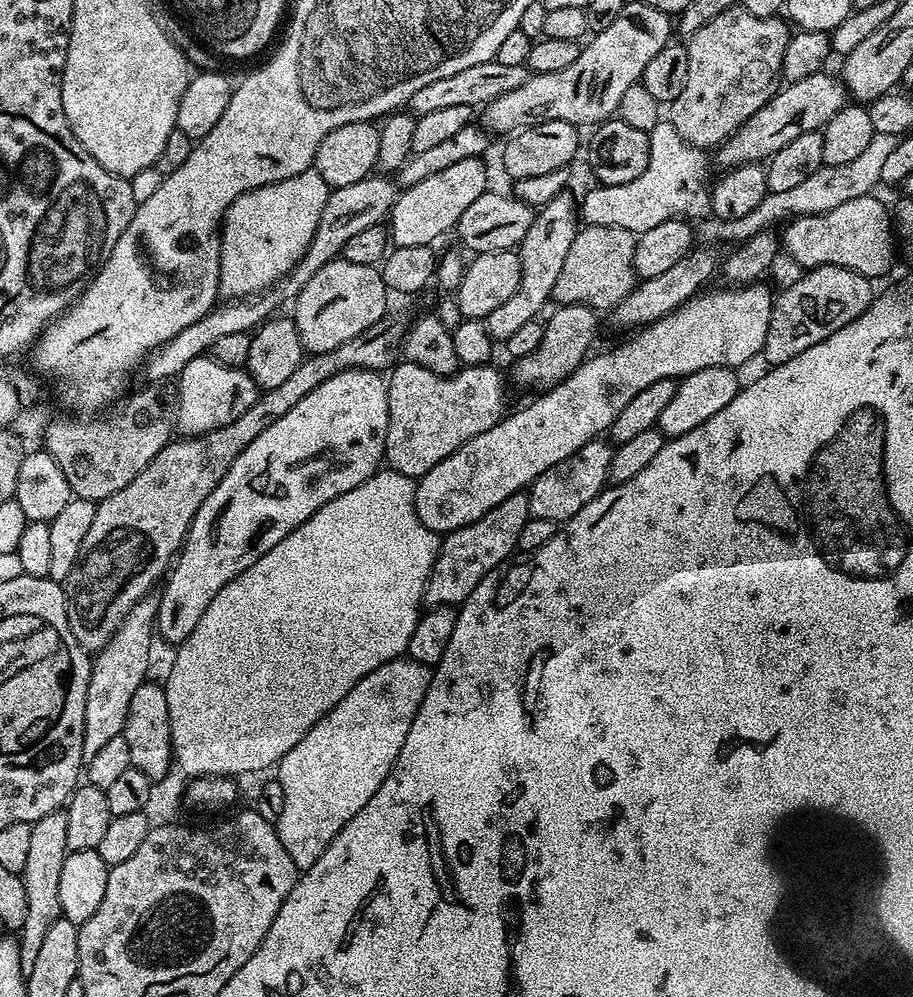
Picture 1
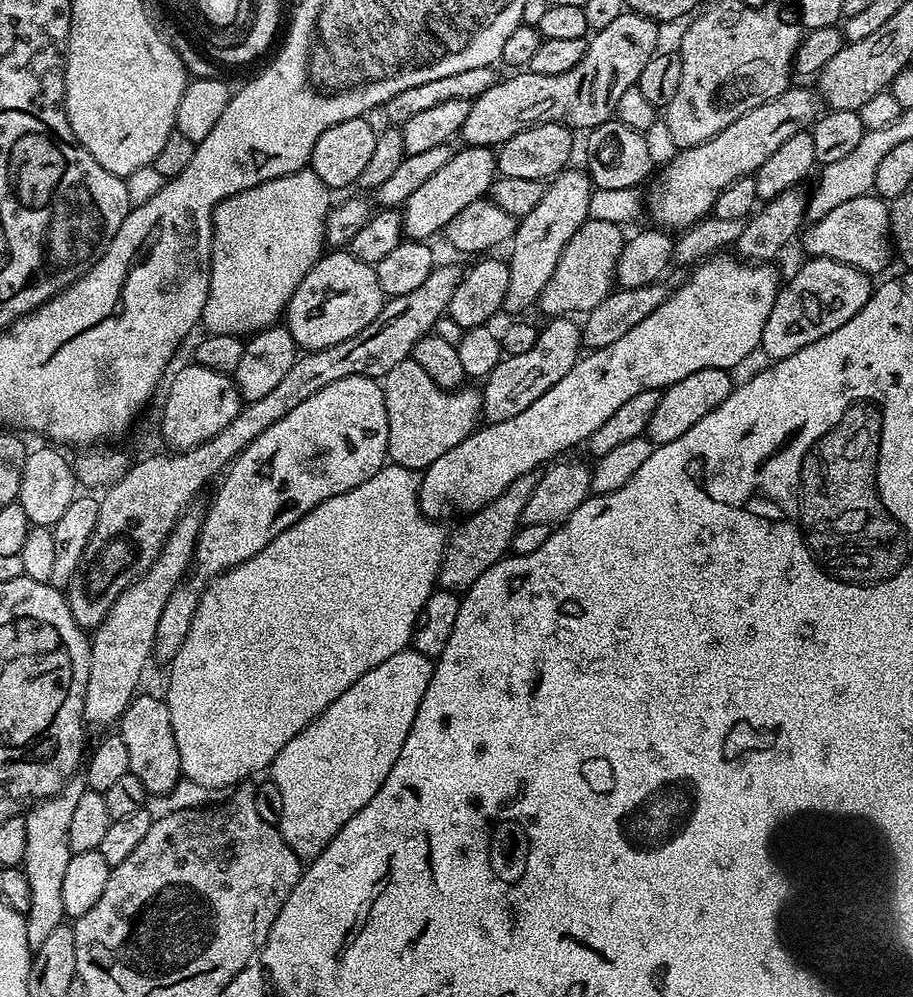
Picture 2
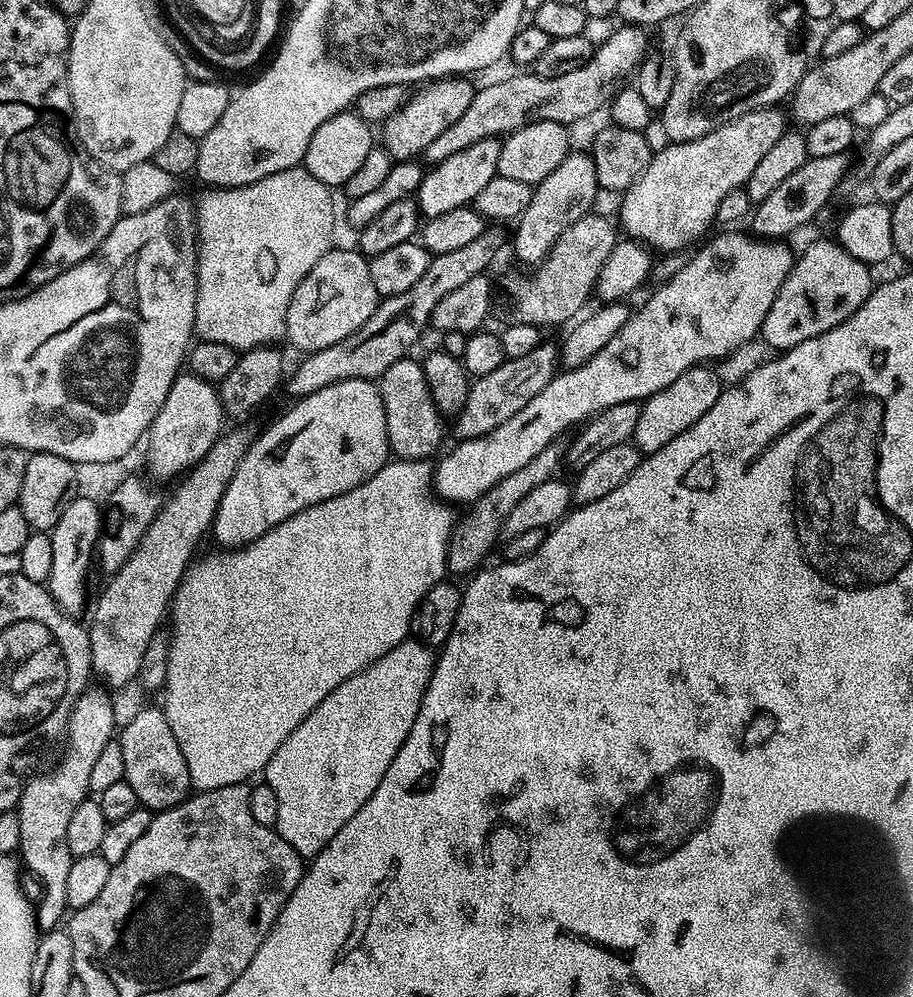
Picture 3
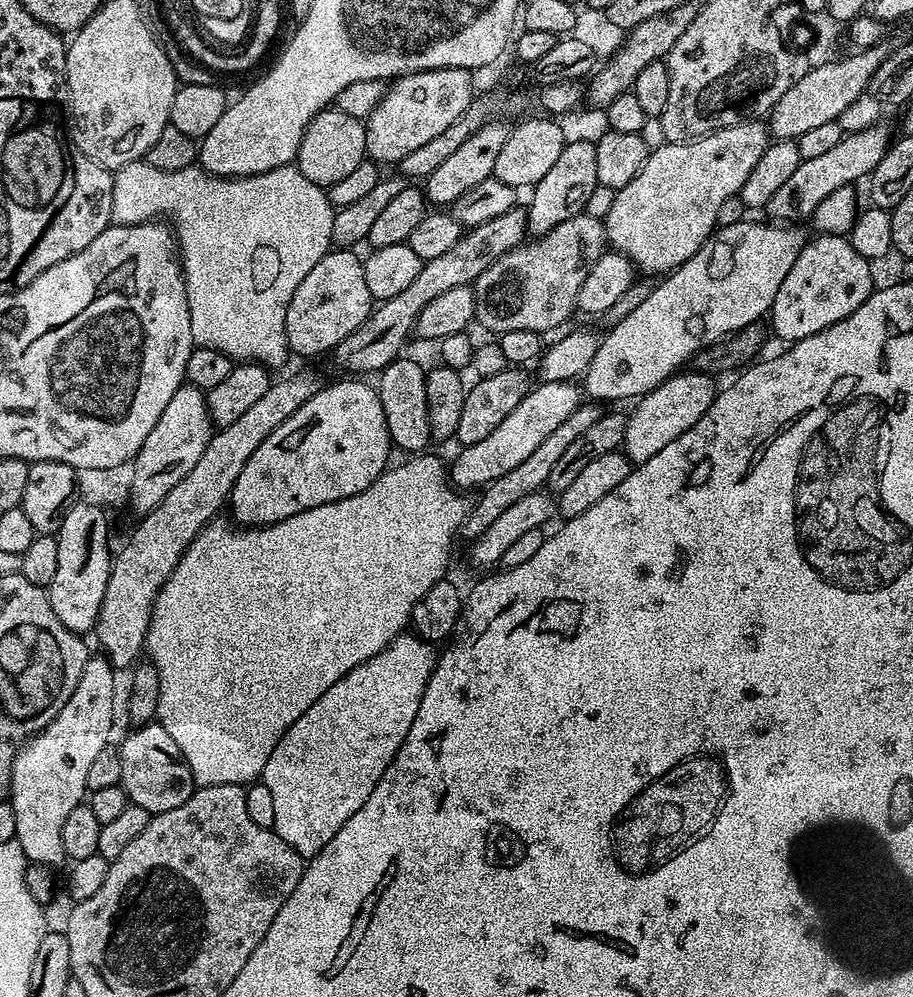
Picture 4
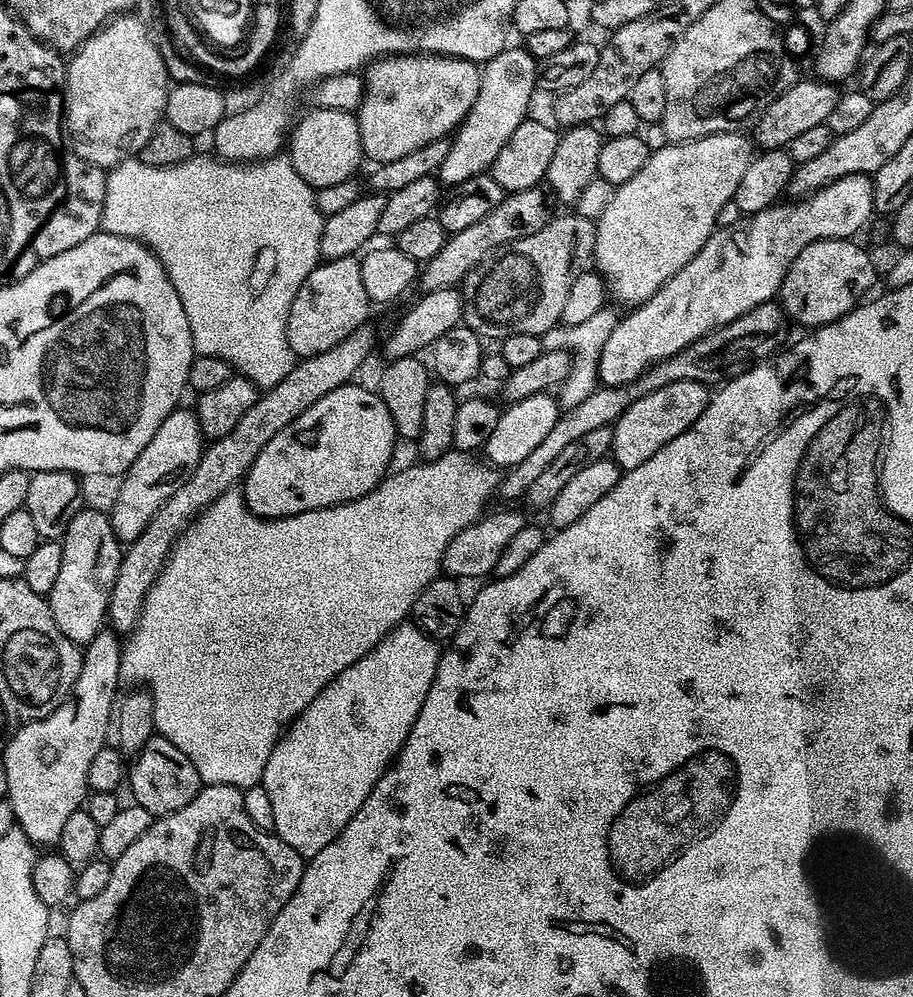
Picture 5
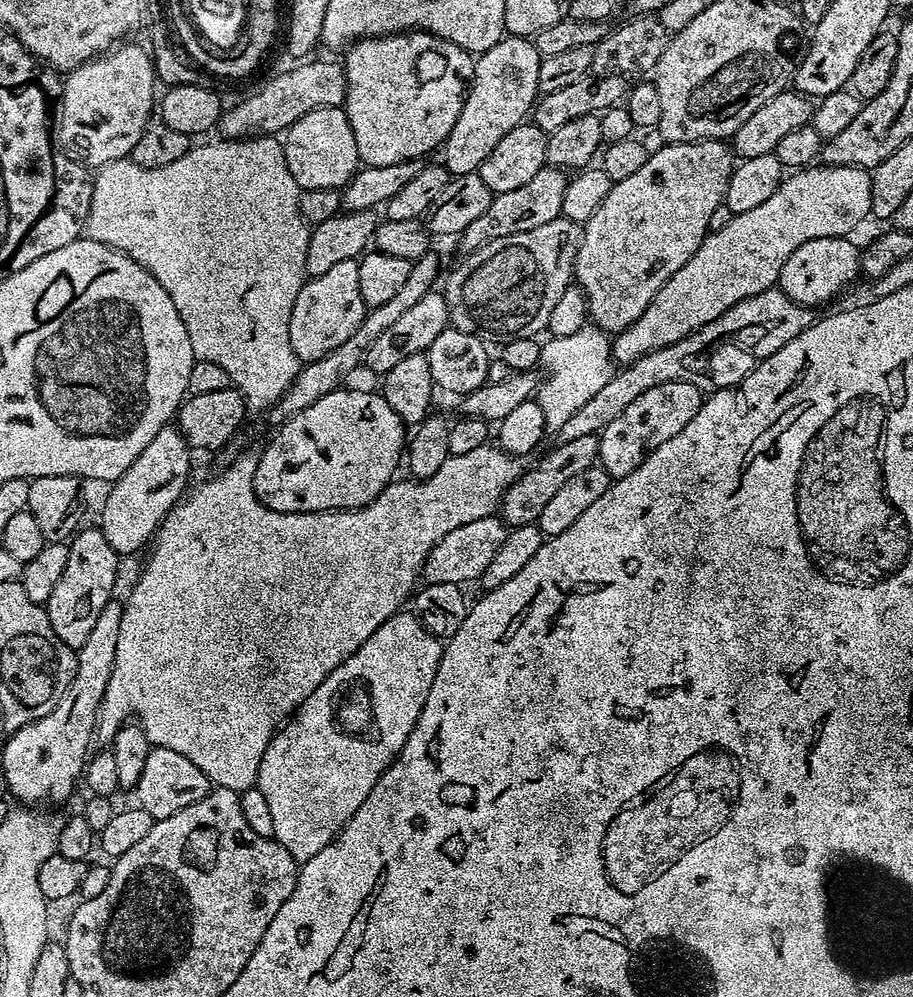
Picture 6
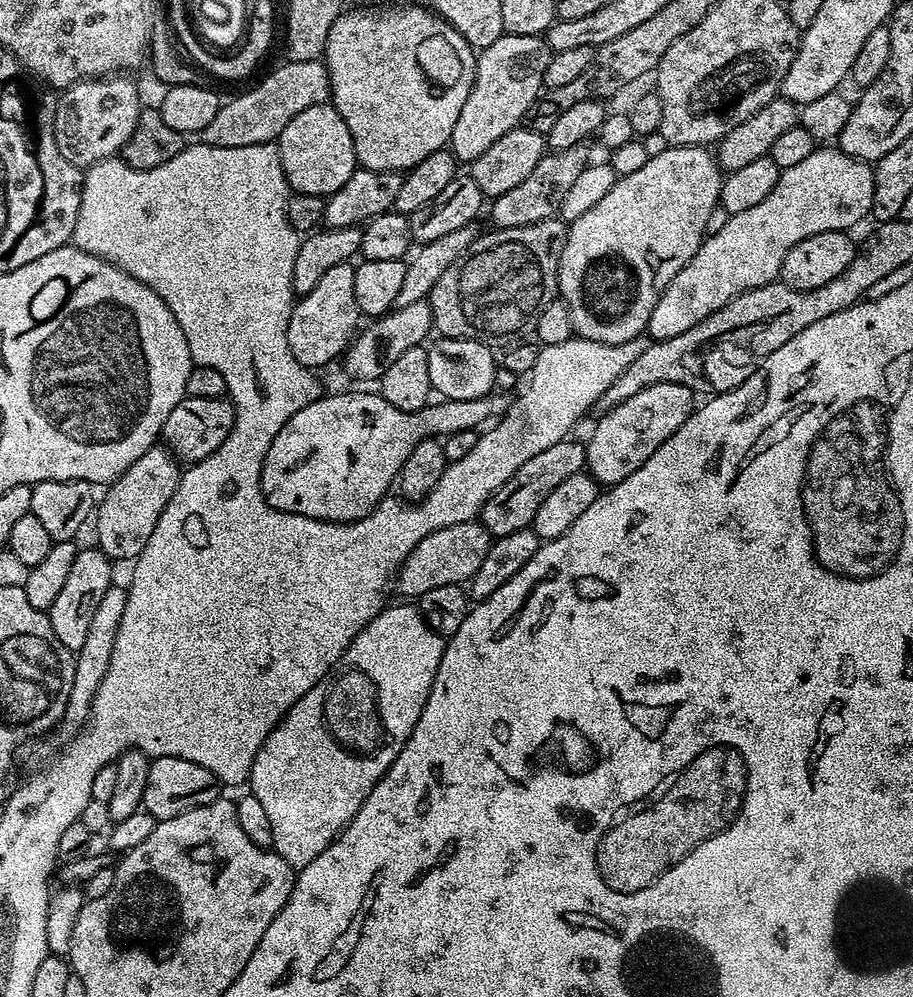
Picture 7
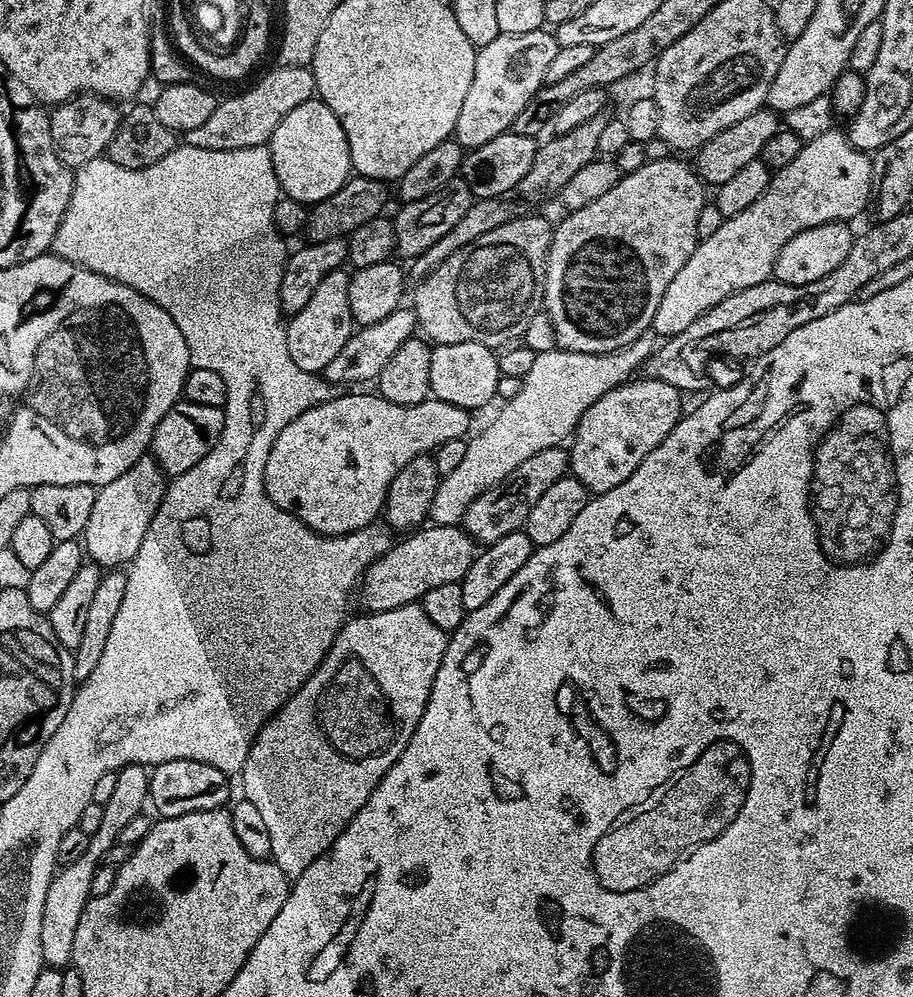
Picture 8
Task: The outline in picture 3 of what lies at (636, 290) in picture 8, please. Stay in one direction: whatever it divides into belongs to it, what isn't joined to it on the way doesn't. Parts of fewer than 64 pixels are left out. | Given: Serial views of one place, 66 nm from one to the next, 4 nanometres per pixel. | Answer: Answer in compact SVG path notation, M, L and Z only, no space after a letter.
M773 106L750 110L734 118L730 123L718 126L702 138L687 140L681 144L668 142L661 152L660 149L653 151L652 160L646 166L646 170L642 170L639 178L628 187L627 192L621 195L619 227L623 231L625 228L628 231L625 233L631 239L647 244L649 248L660 254L675 254L691 249L701 239L699 236L708 227L713 227L722 198L726 198L730 190L745 187L750 174L754 174L754 170L758 167L758 161L774 147L774 142L778 142L778 138L782 138L784 132L789 131L790 120L788 124L782 109L783 107Z

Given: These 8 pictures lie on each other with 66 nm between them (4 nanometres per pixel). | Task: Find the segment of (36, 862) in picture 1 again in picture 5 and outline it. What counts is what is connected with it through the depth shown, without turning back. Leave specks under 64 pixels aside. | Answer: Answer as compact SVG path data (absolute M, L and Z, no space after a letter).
M102 630L88 644L83 645L80 669L76 684L68 697L46 718L24 722L20 729L8 740L4 748L4 784L8 787L6 798L14 806L19 831L27 834L29 840L37 846L56 846L60 843L62 825L70 814L81 811L90 791L88 775L90 762L98 750L106 747L108 734L114 724L114 709L118 704L116 691L122 685L120 674L121 639L111 630Z

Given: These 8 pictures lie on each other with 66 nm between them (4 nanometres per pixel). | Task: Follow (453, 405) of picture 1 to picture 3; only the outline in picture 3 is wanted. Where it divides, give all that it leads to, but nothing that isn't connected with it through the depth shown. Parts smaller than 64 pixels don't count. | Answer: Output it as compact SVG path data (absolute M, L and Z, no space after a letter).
M412 359L394 362L394 366L390 366L390 370L380 376L378 387L382 406L386 410L386 430L391 455L401 460L428 460L441 451L440 443L444 440L446 420L436 411L436 404L426 386L421 361Z

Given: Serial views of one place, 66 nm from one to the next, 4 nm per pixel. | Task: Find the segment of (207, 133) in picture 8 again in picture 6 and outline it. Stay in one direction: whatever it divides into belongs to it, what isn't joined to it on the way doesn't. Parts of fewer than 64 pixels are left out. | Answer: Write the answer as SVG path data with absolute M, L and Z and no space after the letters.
M332 60L296 62L293 68L268 80L253 96L237 102L233 108L225 107L220 113L218 132L226 140L242 140L253 136L270 136L283 133L302 114L319 108L338 108L346 98L346 76L343 67Z

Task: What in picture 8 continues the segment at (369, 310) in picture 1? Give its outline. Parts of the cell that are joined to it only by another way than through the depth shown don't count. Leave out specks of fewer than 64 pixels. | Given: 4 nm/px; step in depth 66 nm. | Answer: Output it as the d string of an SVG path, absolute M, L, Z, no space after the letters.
M337 270L326 274L314 290L310 302L302 310L291 313L286 324L286 350L295 364L307 372L323 373L326 366L346 346L352 337L354 321L350 314L350 276L347 271Z

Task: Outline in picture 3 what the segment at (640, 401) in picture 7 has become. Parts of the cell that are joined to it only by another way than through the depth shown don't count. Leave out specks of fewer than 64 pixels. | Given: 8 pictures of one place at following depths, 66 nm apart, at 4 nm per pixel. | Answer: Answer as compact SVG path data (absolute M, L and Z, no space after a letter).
M697 366L686 370L686 374L674 378L670 386L658 390L658 394L643 401L638 416L638 426L634 426L632 435L632 440L641 453L662 450L666 442L674 442L674 438L678 438L682 430L690 430L690 426L694 426L694 422L698 422L698 418L702 418L702 414L706 414L706 410L710 410L714 402L718 402L722 383L720 384L719 378L710 369L711 367L708 366Z

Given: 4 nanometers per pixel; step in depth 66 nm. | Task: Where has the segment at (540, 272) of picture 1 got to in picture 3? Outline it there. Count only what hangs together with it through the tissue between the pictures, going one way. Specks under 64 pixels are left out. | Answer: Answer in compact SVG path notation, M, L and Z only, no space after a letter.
M569 151L566 158L562 158L562 162L553 172L546 174L546 178L542 178L542 182L534 185L532 197L530 198L530 206L526 206L526 210L520 215L520 219L515 221L514 228L516 233L510 236L510 244L512 240L512 252L524 264L532 264L531 266L539 266L552 251L554 242L558 242L558 238L562 238L562 234L570 226L574 226L574 222L578 222L578 218L589 215L592 212L592 203L594 202L594 194L598 190L596 175L594 174L594 162L591 155L587 151L576 152Z

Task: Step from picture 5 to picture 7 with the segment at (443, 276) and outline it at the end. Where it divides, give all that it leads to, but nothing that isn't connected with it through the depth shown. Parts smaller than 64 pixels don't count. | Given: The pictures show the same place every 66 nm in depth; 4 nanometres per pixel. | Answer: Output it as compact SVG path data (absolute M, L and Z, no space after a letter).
M587 143L570 146L566 150L549 151L534 166L534 171L528 175L525 182L520 182L506 194L495 197L492 201L490 218L496 228L517 228L532 225L534 222L551 219L561 206L563 197L570 190L578 174L582 174L584 167L590 163Z

